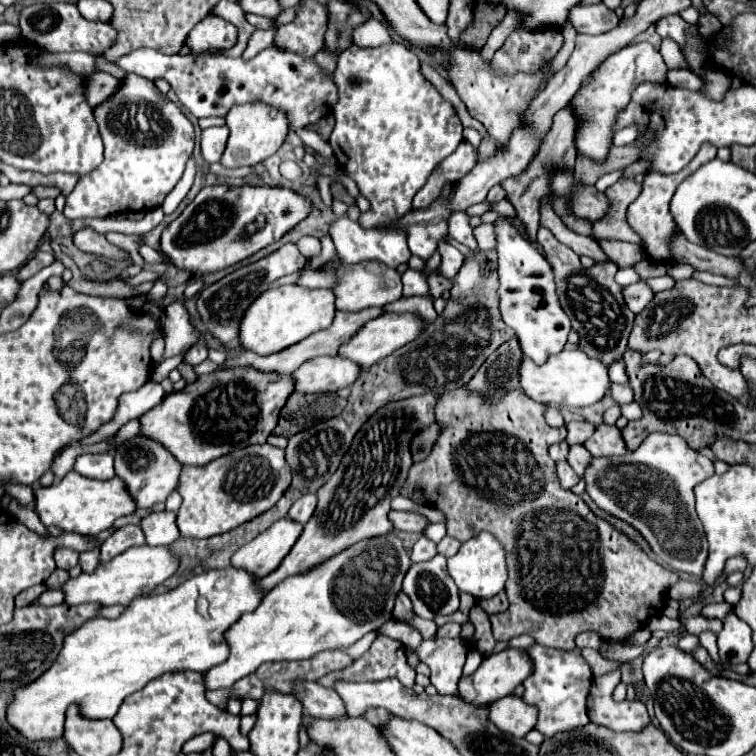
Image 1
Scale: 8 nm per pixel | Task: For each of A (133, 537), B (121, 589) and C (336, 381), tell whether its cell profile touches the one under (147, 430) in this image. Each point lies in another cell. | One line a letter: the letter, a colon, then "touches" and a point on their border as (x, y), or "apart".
A: apart
B: apart
C: touches (292, 383)

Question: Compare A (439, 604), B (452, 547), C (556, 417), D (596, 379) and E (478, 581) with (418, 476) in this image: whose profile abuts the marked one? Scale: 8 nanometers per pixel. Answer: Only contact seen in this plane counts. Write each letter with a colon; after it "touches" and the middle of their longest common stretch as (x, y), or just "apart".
A: apart
B: touches (453, 538)
C: touches (546, 421)
D: touches (529, 397)
E: touches (500, 544)

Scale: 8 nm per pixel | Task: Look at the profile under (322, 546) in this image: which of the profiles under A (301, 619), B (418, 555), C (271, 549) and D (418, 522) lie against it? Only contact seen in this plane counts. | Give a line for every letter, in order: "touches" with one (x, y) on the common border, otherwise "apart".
A: touches (327, 560)
B: apart
C: touches (284, 557)
D: touches (390, 521)

